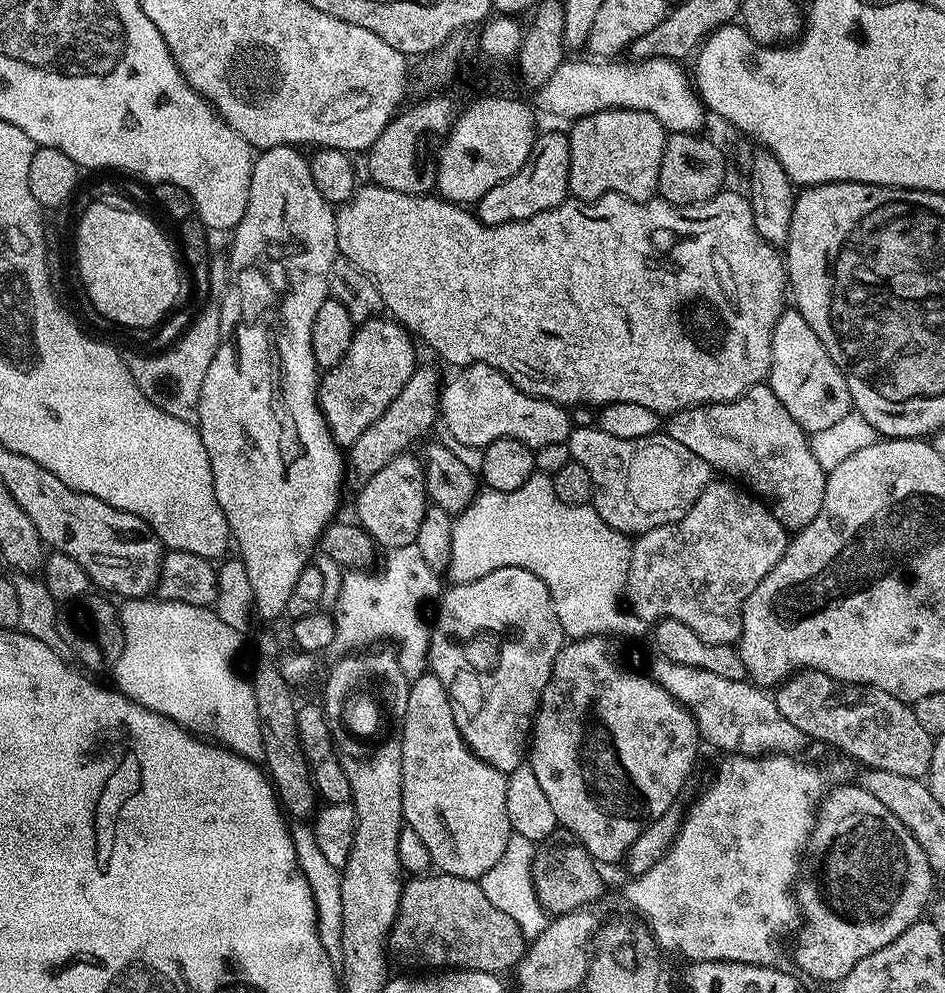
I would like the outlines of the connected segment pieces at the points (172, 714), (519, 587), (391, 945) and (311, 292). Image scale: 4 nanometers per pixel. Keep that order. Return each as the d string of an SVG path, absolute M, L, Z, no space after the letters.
M128 598L119 605L120 625L124 635L122 654L118 654L118 662L110 669L111 683L117 692L123 696L129 696L135 704L141 704L143 708L154 710L159 716L170 718L176 724L181 724L187 732L193 733L209 742L215 742L221 748L228 748L232 752L245 756L247 760L263 761L264 751L262 750L262 726L258 722L258 702L254 702L254 690L247 679L240 677L236 669L236 655L240 652L241 633L236 632L211 607L202 605L187 605L186 602L162 600L159 598Z
M506 566L482 574L474 582L445 587L439 600L440 609L436 621L431 621L428 637L431 675L437 676L448 691L455 724L468 748L492 768L499 768L505 774L513 772L525 761L536 710L550 682L554 658L558 658L565 645L562 622L554 614L550 590L546 590L546 582L538 574L530 574L530 570L518 566Z
M437 871L435 874L416 874L409 880L412 881L409 884L407 881L400 889L398 914L392 931L388 933L387 949L393 957L397 956L404 964L413 964L416 967L413 969L416 970L463 970L465 972L494 972L497 974L511 973L520 963L520 959L524 957L526 951L526 937L522 934L522 930L518 930L518 922L514 922L514 918L509 918L503 910L498 910L498 906L494 906L494 902L490 902L490 898L486 898L486 894L482 894L482 886L477 881L451 876L442 871Z
M291 144L265 148L252 161L250 174L250 198L246 202L246 214L242 214L240 223L234 229L236 237L232 240L230 251L230 283L228 293L220 302L222 310L222 334L220 345L214 354L214 362L210 362L210 370L206 370L206 379L202 381L202 394L198 398L198 418L196 424L200 429L202 446L206 446L206 454L210 458L210 470L214 474L214 494L218 498L218 506L222 506L222 514L228 523L231 539L240 547L238 559L246 566L248 575L248 591L254 601L254 610L266 620L276 620L288 611L290 593L294 591L294 582L298 582L298 574L309 567L308 560L318 548L320 535L324 529L337 519L336 507L340 504L340 483L346 480L346 460L335 440L332 439L327 422L320 409L318 395L318 369L314 350L312 349L312 327L314 318L318 318L318 310L322 302L329 299L328 279L332 263L336 261L338 249L336 246L336 213L333 205L326 202L318 194L318 186L314 186L312 166L307 155L303 156L299 147Z

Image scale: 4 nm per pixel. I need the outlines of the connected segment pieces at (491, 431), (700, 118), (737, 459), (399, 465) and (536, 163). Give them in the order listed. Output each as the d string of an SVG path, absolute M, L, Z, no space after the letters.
M470 364L459 369L460 372L452 381L443 385L440 394L440 416L442 424L448 427L449 437L466 445L467 448L483 450L490 442L498 438L514 438L533 450L542 446L554 446L567 441L572 433L574 421L568 417L569 409L563 404L556 404L552 400L543 400L537 396L526 394L510 382L498 370L485 364Z
M657 56L649 60L627 62L628 64L588 60L565 59L558 70L550 74L547 82L535 89L535 107L541 113L544 111L552 116L561 116L567 122L581 120L583 116L602 110L629 108L654 114L654 118L658 118L660 125L669 133L699 133L703 129L700 127L704 124L706 109L696 94L689 73L687 76L677 61Z
M767 383L756 384L747 394L725 404L699 404L697 408L671 413L666 420L666 435L674 438L674 442L682 442L686 450L698 454L698 458L702 458L702 462L706 462L717 473L725 472L728 475L725 477L741 485L749 484L744 486L767 501L774 518L778 518L784 528L799 530L818 518L818 510L822 510L822 494L826 490L825 470L818 464L818 458L814 458L812 445L804 429L794 422L794 418L790 418L786 406L778 402Z
M401 454L386 462L357 492L360 493L356 496L355 519L374 543L384 550L415 544L419 524L430 505L424 485L424 465L416 456Z
M541 131L530 150L530 158L506 182L494 186L484 197L476 201L476 217L484 224L505 224L525 220L534 214L542 214L569 199L568 175L570 174L570 150L567 135L560 132Z

